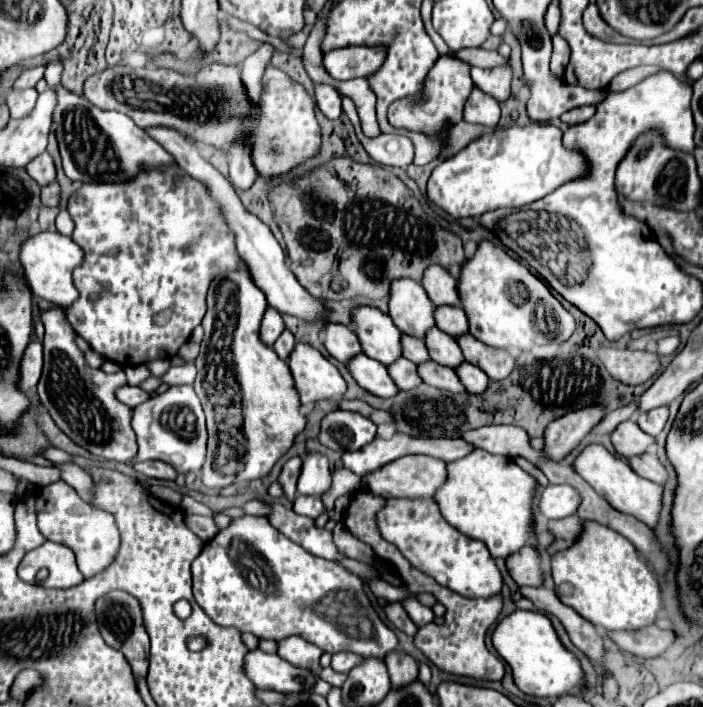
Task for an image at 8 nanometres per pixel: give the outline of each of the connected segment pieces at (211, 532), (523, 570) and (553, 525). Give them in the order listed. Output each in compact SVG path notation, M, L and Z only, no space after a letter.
M186 516L186 526L196 536L200 536L200 540L204 540L204 542L212 540L220 532L218 526L214 524L214 520L212 518L206 518L206 516Z
M522 546L506 558L506 568L518 586L542 586L544 572L540 568L540 554L532 546Z
M576 514L562 518L562 520L550 520L548 530L554 534L554 542L546 548L546 552L554 554L554 552L570 548L574 540L578 538L578 534L582 532L582 522L584 520L580 520Z

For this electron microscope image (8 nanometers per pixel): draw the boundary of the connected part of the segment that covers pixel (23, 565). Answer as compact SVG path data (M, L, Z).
M44 542L42 546L30 550L18 566L18 576L24 582L34 584L36 572L42 568L50 572L42 582L46 588L72 588L84 580L82 572L78 572L74 552L58 542Z

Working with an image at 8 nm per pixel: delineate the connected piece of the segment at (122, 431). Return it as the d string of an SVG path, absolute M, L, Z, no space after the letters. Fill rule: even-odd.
M64 310L44 312L42 314L42 324L46 328L46 336L44 336L44 370L42 370L42 378L38 382L38 396L40 396L42 406L48 410L48 414L56 422L56 426L70 440L74 440L78 446L86 448L90 454L106 458L106 460L122 462L122 464L132 462L132 458L136 456L136 434L134 434L134 430L130 426L132 408L118 402L116 396L114 396L114 390L126 384L124 370L114 372L114 374L104 374L102 370L96 370L96 378L94 378L92 368L84 362L84 354L74 344L74 330L70 328L70 324L66 320Z

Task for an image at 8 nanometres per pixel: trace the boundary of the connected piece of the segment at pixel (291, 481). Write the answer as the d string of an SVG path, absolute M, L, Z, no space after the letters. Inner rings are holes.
M298 456L290 458L284 468L282 468L282 474L278 478L282 490L284 490L284 496L292 502L296 498L296 482L298 482L298 476L300 476L300 468L302 468L302 460Z

